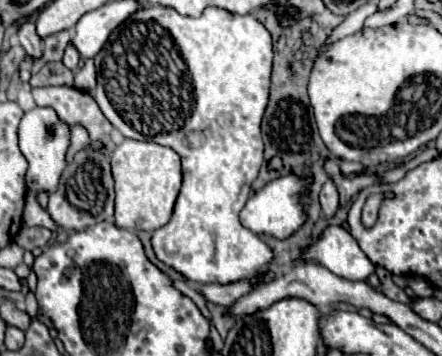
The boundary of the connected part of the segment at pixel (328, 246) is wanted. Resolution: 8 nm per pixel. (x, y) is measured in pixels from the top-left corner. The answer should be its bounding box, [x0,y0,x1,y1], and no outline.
[302,225,374,281]

